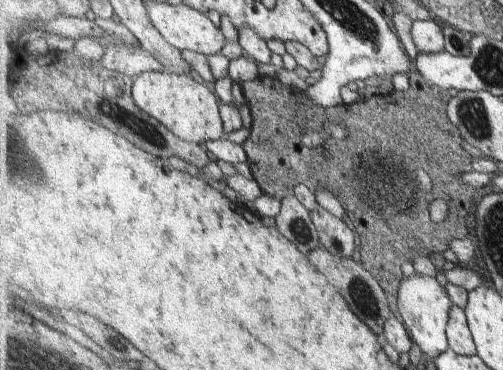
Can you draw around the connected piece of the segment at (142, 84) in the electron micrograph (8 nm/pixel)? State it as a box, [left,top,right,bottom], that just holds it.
[132,72,225,143]

